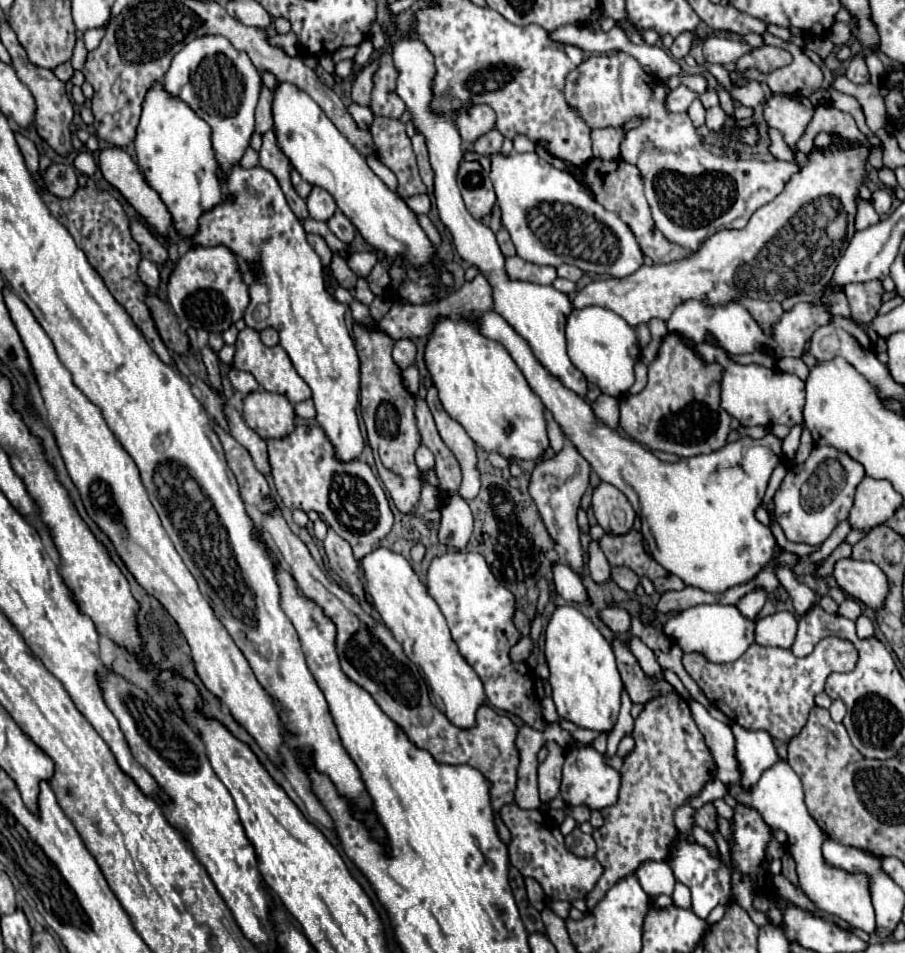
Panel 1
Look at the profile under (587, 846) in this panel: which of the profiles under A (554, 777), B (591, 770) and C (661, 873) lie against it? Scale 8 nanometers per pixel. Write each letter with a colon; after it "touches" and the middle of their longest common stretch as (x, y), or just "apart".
A: apart
B: apart
C: apart

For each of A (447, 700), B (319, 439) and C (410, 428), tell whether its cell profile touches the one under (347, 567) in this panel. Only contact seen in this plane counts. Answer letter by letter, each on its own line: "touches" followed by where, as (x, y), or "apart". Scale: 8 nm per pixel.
A: touches (362, 577)
B: touches (346, 541)
C: apart

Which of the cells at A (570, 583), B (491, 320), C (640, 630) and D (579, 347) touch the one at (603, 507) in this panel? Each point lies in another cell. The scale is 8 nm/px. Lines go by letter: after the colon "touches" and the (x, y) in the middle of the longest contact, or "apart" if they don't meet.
A: apart
B: touches (622, 493)
C: apart
D: apart

